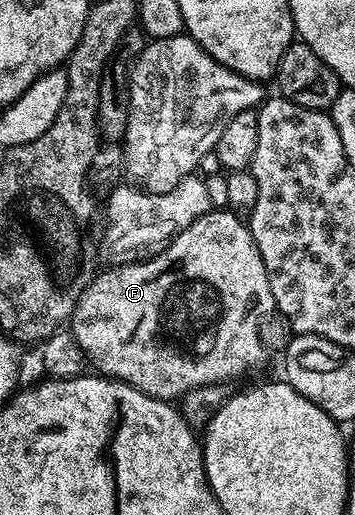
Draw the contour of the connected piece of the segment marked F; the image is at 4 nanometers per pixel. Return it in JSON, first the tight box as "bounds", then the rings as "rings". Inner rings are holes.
{"bounds":[70,208,276,400],"rings":[[[214,208],[206,216],[202,216],[190,228],[186,228],[174,238],[170,245],[160,254],[147,258],[144,262],[129,262],[116,264],[111,268],[95,275],[92,281],[82,292],[78,304],[74,308],[70,319],[70,332],[78,340],[85,359],[90,363],[93,371],[99,372],[103,377],[111,378],[117,382],[125,382],[127,386],[133,386],[136,390],[148,394],[152,398],[176,400],[190,390],[199,389],[202,386],[222,384],[226,378],[234,378],[242,373],[247,366],[252,366],[264,354],[264,346],[260,343],[260,321],[264,314],[273,313],[276,310],[276,301],[270,292],[270,280],[266,276],[266,264],[258,252],[258,248],[252,239],[252,231],[246,225],[239,213],[228,208]],[[176,354],[193,354],[196,357],[196,366],[176,366]]]}

